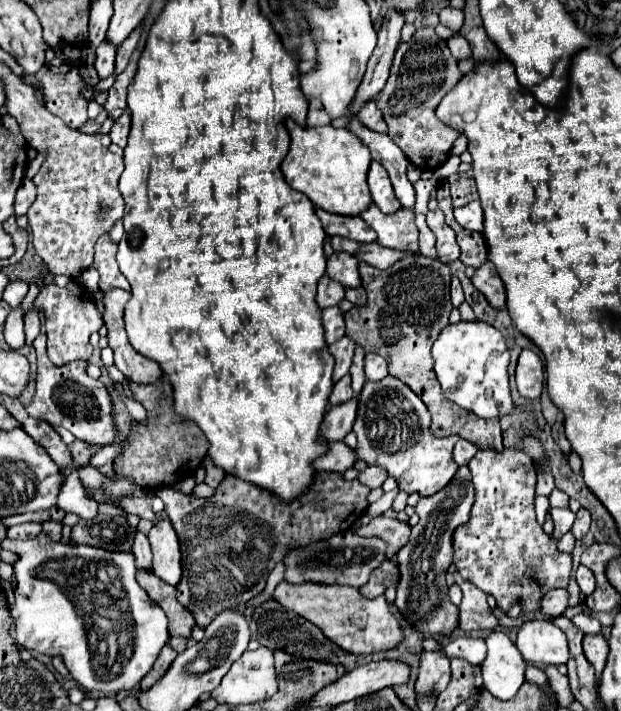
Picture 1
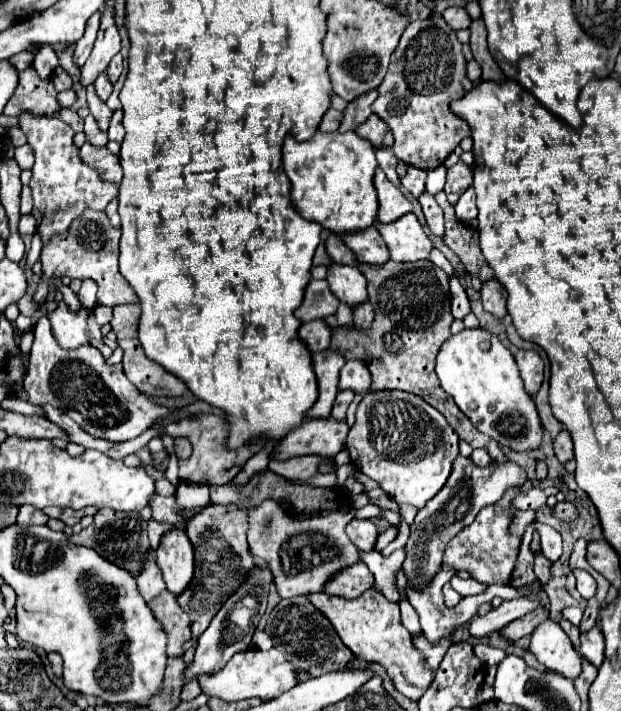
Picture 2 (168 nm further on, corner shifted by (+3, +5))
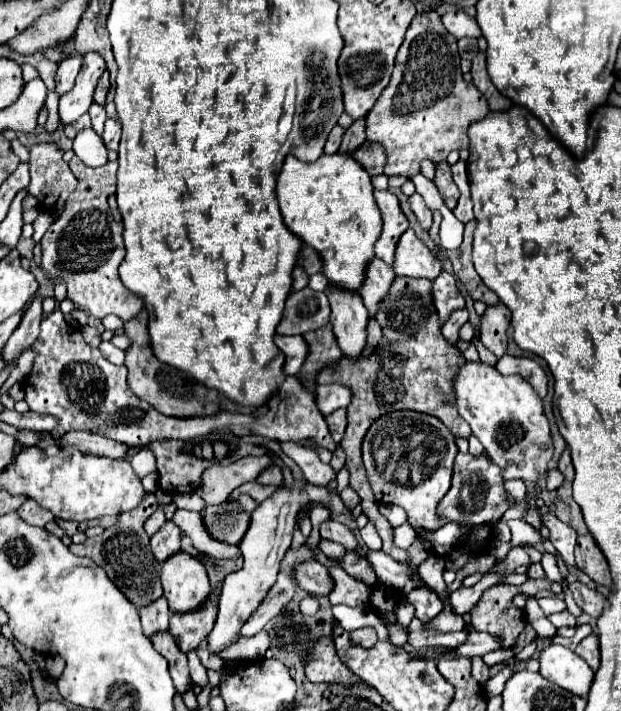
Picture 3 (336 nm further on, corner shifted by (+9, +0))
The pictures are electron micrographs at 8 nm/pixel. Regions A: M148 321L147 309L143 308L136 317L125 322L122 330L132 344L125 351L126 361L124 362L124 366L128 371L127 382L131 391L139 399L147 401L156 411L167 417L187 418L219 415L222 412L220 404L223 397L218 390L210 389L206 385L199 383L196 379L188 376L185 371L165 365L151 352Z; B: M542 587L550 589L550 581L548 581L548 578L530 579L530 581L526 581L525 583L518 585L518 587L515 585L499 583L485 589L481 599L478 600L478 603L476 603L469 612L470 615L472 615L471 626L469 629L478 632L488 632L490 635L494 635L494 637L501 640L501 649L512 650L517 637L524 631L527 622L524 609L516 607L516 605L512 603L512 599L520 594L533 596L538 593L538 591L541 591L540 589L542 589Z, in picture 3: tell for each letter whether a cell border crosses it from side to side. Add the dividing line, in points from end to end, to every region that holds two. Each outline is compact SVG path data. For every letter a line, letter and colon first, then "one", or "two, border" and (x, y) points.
A: one
B: one

